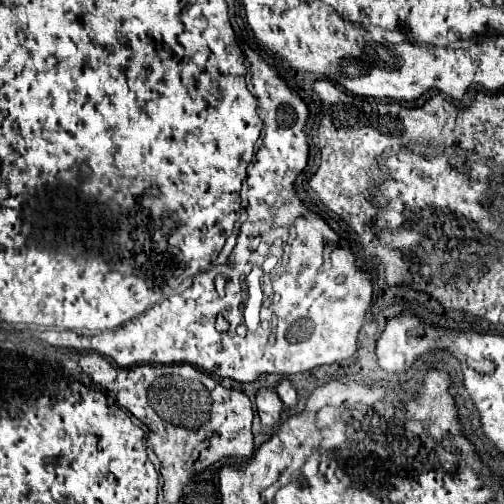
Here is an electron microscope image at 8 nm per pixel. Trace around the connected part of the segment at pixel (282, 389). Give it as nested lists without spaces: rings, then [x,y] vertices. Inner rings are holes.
[[[283,378],[283,380],[277,384],[277,394],[279,394],[279,398],[283,400],[285,406],[295,406],[295,404],[297,404],[297,394],[295,394],[295,388],[291,386],[289,380]]]

